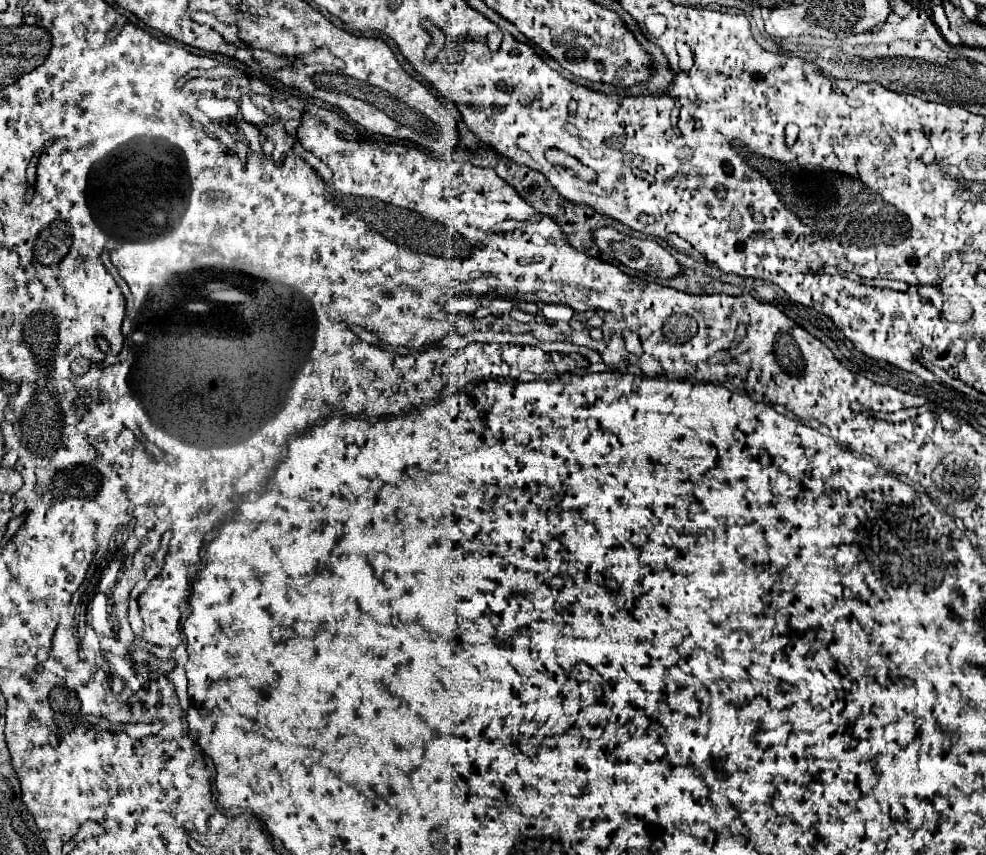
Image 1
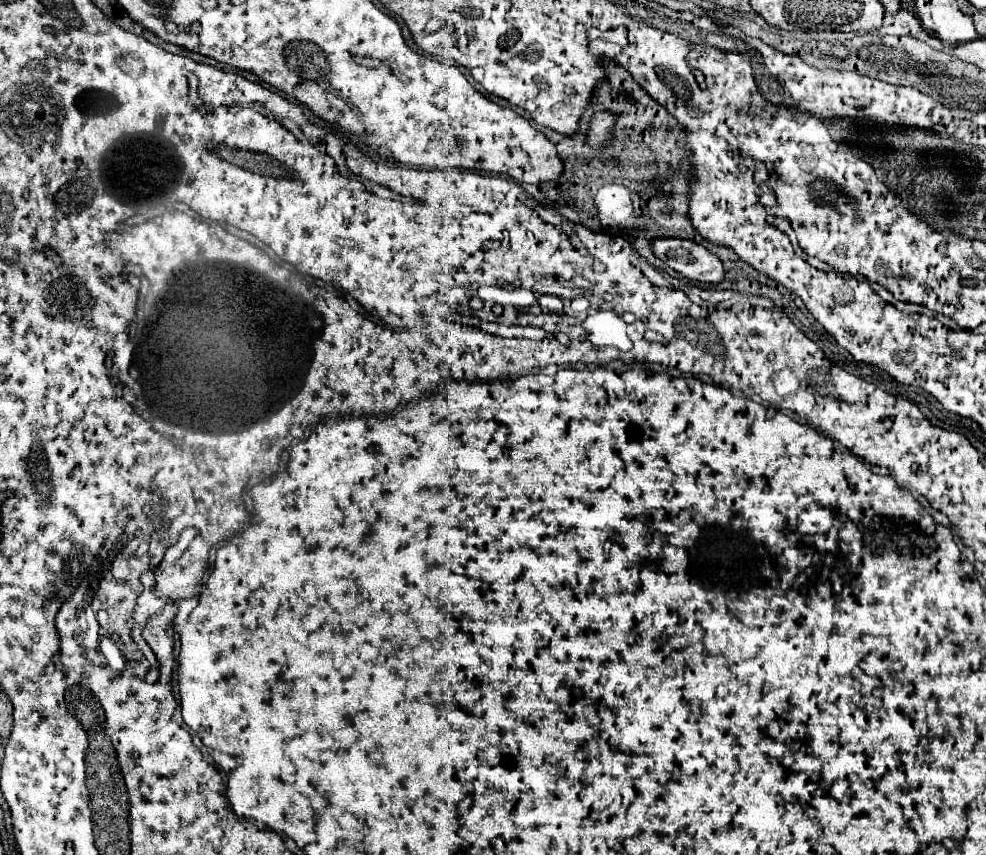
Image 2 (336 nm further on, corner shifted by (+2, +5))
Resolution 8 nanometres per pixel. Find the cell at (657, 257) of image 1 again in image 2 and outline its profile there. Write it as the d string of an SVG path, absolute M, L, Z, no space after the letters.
M659 237L651 241L651 251L667 267L683 277L699 283L717 285L723 281L725 269L717 255L707 251L701 243L679 237Z

